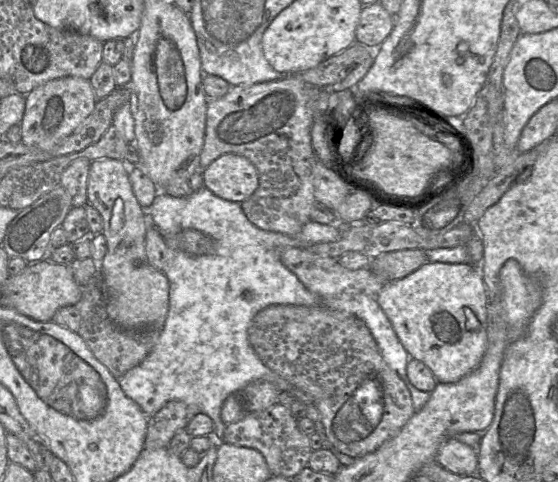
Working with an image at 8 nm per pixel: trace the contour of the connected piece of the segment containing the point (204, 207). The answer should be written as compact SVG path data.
M205 186L186 197L173 197L164 191L158 191L153 203L146 211L151 224L159 230L164 239L172 238L184 229L195 229L214 240L215 250L210 254L189 255L183 251L168 247L168 265L166 266L166 271L163 272L169 281L169 308L165 324L160 330L157 342L145 359L118 379L125 395L135 401L145 415L154 415L167 402L172 400L196 405L201 413L208 415L212 419L214 425L212 437L215 441L217 443L224 442L223 435L226 424L222 421L220 415L224 400L231 394L240 393L252 381L266 380L274 384L280 392L288 391L296 400L306 403L306 417L315 424L316 433L322 439L323 448L330 450L342 466L351 465L355 459L339 452L328 441L320 414L312 402L309 401L309 397L270 370L261 361L249 343L248 326L253 317L262 309L278 304L308 307L326 306L330 310L339 310L358 317L364 321L371 332L384 361L406 384L411 394L414 410L420 410L429 400L431 392L420 391L410 382L406 371L410 356L399 341L376 298L365 294L356 294L341 295L334 299L322 299L317 294L309 291L280 260L280 250L285 247L308 248L316 243L338 241L342 237L342 233L338 228L330 224L320 224L310 220L298 234L292 236L265 231L249 221L242 210L241 203L220 198Z

